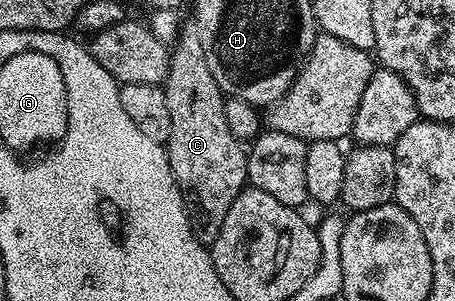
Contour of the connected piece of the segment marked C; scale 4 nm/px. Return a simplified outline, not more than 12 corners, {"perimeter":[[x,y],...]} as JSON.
{"perimeter":[[199,27],[170,46],[169,167],[200,245],[248,184]]}

